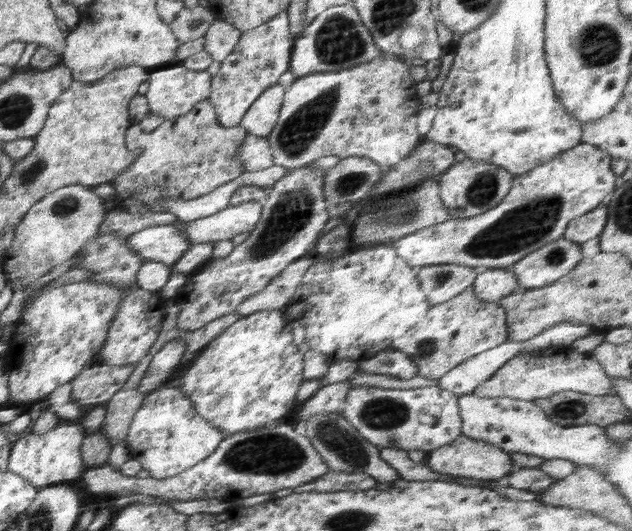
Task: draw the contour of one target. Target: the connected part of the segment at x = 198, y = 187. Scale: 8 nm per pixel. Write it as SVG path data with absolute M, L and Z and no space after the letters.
M208 99L200 103L194 111L182 118L168 119L162 126L158 126L156 130L146 133L142 131L139 124L132 124L125 137L125 146L130 151L136 151L134 163L130 164L118 176L109 181L114 187L116 196L114 196L115 207L120 207L128 213L158 213L164 212L160 201L168 199L168 201L190 201L201 195L206 195L210 191L214 191L220 185L240 177L244 174L244 162L236 160L238 149L245 143L248 130L240 124L234 127L222 126L218 119L216 109L208 102Z

